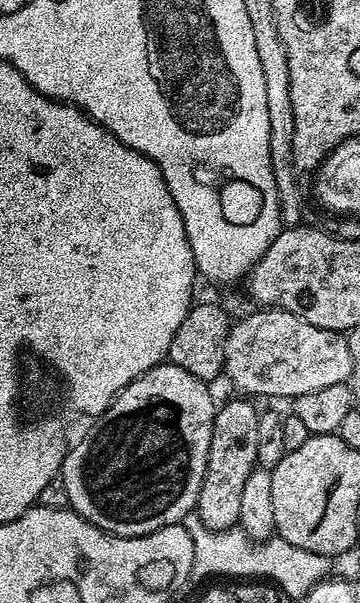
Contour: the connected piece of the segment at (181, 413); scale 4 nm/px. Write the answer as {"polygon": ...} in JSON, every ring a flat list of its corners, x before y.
{"polygon":[[169,362,158,364,152,370,140,374,140,378,136,378,130,385,123,388,104,410,90,432,84,435,84,440,63,460,60,479,64,490,68,490,70,508,88,522,95,524,97,528,103,528,105,532,110,532,113,536,146,536,149,532,155,532,169,524,183,523,187,519,185,516,195,511,200,486,204,482,204,470,208,466,208,450,212,446,212,426,216,411,216,403,214,404,214,396,210,393,210,388,211,385,207,381,196,378,196,374,188,374,188,370,180,370,180,366]]}

